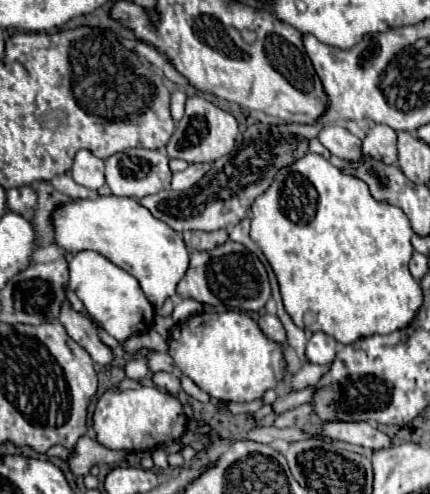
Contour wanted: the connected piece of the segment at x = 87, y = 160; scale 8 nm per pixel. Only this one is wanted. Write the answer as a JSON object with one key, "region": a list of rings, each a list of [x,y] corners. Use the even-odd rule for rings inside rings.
{"region":[[[79,151],[75,155],[75,163],[71,167],[71,173],[73,173],[75,183],[97,191],[105,183],[103,169],[105,169],[103,159],[95,157],[91,151]]]}

